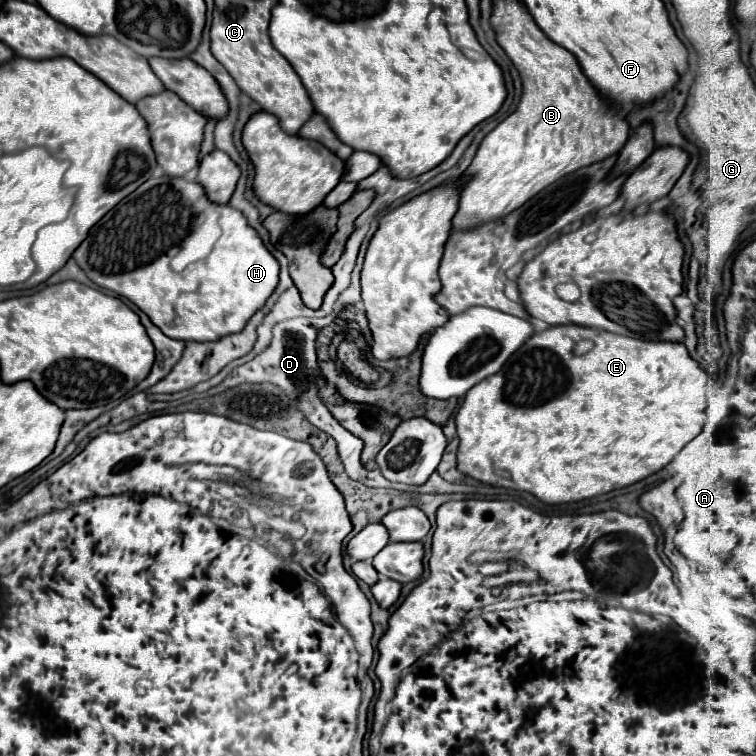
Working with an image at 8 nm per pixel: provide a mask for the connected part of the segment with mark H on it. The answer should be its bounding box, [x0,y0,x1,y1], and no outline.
[71,175,279,341]

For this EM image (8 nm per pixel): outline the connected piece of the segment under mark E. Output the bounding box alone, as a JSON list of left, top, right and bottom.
[455,325,707,503]

